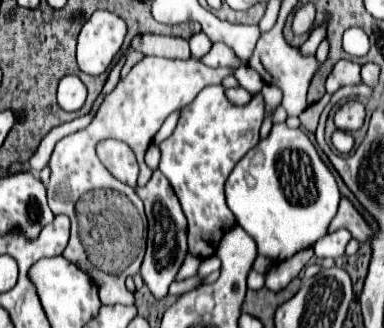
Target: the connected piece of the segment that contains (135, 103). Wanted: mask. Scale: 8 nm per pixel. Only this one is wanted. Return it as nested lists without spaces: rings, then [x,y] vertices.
[[[138,62],[128,76],[120,78],[120,82],[116,84],[116,88],[104,96],[98,112],[94,114],[92,122],[78,130],[76,134],[70,134],[66,138],[62,138],[50,158],[50,168],[52,168],[52,176],[48,182],[48,204],[52,208],[54,214],[66,214],[72,222],[70,228],[70,242],[64,250],[64,258],[74,262],[78,268],[82,268],[92,280],[94,284],[98,284],[98,292],[100,292],[100,300],[102,302],[118,302],[118,304],[126,304],[126,306],[134,306],[134,294],[126,290],[126,278],[130,274],[136,274],[140,270],[142,258],[144,258],[144,250],[146,250],[146,214],[144,214],[144,204],[140,200],[140,196],[136,194],[136,190],[120,180],[116,180],[114,176],[110,176],[110,172],[106,170],[104,164],[100,164],[100,158],[96,154],[96,144],[106,140],[106,138],[116,138],[126,142],[138,158],[140,164],[140,174],[138,174],[138,186],[144,186],[150,176],[152,170],[146,166],[144,162],[144,154],[152,142],[152,138],[156,136],[156,132],[160,130],[160,126],[164,124],[164,120],[174,112],[180,110],[184,106],[188,106],[196,94],[210,86],[210,84],[222,84],[222,80],[226,76],[230,76],[234,72],[234,68],[216,68],[216,70],[208,70],[208,72],[186,72],[186,68],[172,68],[172,64],[168,62]]]

